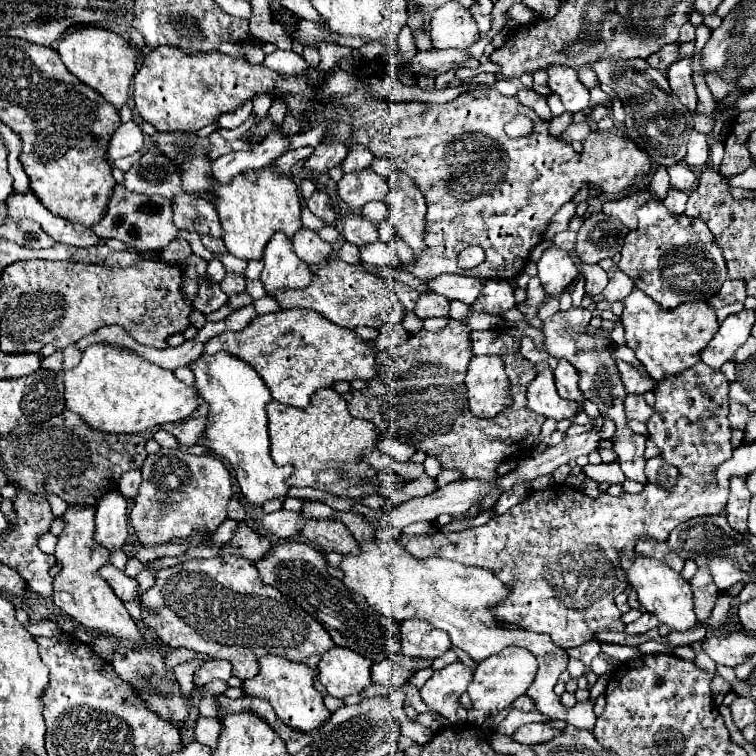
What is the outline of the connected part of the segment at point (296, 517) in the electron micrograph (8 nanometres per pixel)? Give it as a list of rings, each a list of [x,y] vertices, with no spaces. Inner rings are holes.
[[[286,509],[264,515],[264,519],[262,519],[264,529],[276,537],[292,537],[292,535],[300,533],[306,523],[308,523],[308,519],[300,517],[300,513],[292,513]]]

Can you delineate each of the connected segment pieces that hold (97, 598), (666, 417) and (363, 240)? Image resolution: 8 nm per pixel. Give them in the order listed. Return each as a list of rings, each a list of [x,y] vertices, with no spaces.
[[[68,505],[62,515],[64,529],[58,535],[56,559],[62,563],[62,571],[54,577],[54,603],[72,619],[82,623],[88,631],[94,633],[92,649],[106,661],[110,661],[116,645],[134,647],[144,643],[138,625],[128,615],[124,603],[114,595],[112,587],[98,575],[102,565],[110,563],[110,555],[98,547],[94,539],[94,507],[92,505]]]
[[[696,363],[678,375],[666,375],[666,379],[658,381],[654,389],[656,405],[654,415],[650,415],[646,423],[648,435],[660,449],[662,459],[678,467],[684,477],[696,483],[714,479],[714,469],[732,455],[728,389],[730,383],[724,373],[720,369],[706,367],[704,363]]]
[[[358,213],[342,217],[342,233],[344,233],[344,239],[356,247],[378,241],[378,231],[374,223],[370,223],[366,217]]]

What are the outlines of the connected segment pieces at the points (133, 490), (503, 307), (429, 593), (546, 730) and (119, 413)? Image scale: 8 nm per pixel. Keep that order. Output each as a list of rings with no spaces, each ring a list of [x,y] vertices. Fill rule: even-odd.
[[[132,469],[132,471],[126,471],[126,473],[120,477],[118,489],[120,489],[120,493],[122,493],[126,499],[132,499],[132,497],[138,493],[140,483],[142,483],[140,469]]]
[[[488,281],[488,285],[484,285],[480,297],[472,305],[474,311],[490,315],[500,315],[502,311],[508,311],[512,307],[516,307],[516,299],[514,289],[508,285],[508,281]]]
[[[360,541],[358,555],[342,557],[340,569],[344,571],[344,585],[362,595],[368,605],[396,621],[402,619],[424,619],[430,625],[446,631],[454,647],[466,651],[476,663],[484,661],[490,655],[496,655],[500,649],[508,645],[524,647],[538,659],[538,673],[534,683],[528,687],[526,695],[536,701],[536,709],[552,719],[562,719],[568,725],[578,729],[592,729],[596,723],[596,715],[592,711],[592,701],[576,703],[572,709],[560,703],[560,697],[554,693],[554,685],[558,677],[568,667],[568,655],[564,649],[552,643],[548,635],[530,633],[530,631],[510,631],[500,629],[500,621],[494,619],[492,609],[510,595],[510,589],[484,567],[464,565],[458,561],[448,561],[442,557],[428,557],[416,559],[412,557],[406,547],[398,541]]]
[[[528,723],[528,725],[520,727],[512,737],[514,737],[514,741],[524,743],[524,745],[538,745],[538,743],[546,743],[558,735],[562,735],[562,729],[556,729],[556,727],[550,727],[544,723]]]
[[[90,345],[82,353],[82,361],[78,363],[78,367],[64,373],[64,385],[66,409],[78,413],[90,427],[108,433],[144,433],[162,423],[186,419],[200,405],[196,391],[178,381],[172,371],[166,371],[146,359],[140,359],[140,355],[136,355],[134,351],[124,351],[118,345]]]

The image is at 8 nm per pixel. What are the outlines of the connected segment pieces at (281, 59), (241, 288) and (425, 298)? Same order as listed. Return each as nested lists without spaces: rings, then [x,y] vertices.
[[[278,48],[274,53],[265,56],[264,64],[284,75],[298,75],[308,69],[308,63],[300,55],[296,55],[294,51],[282,51]]]
[[[226,273],[226,277],[220,283],[222,291],[226,295],[234,295],[234,293],[244,293],[246,291],[246,277],[238,275],[238,273]]]
[[[426,293],[420,295],[418,303],[416,303],[416,315],[420,319],[428,319],[428,317],[448,317],[450,311],[450,301],[438,293]]]

